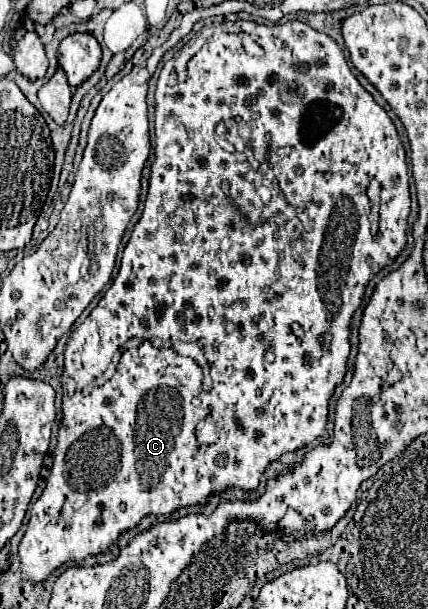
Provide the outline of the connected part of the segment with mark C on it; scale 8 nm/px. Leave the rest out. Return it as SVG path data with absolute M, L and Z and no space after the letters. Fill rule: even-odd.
M236 21L228 25L228 29L224 23L202 45L202 49L188 61L186 71L188 71L186 79L178 81L174 73L174 59L168 59L160 71L156 93L154 93L156 149L154 149L154 163L150 167L150 189L148 189L148 197L144 203L144 213L140 221L134 225L134 231L124 249L116 279L112 281L110 289L104 293L100 303L84 319L84 323L74 329L66 345L66 351L64 351L62 379L64 379L64 385L68 383L68 377L74 379L74 389L66 391L62 397L62 423L58 425L58 445L54 451L52 473L46 481L46 489L42 491L40 499L32 505L30 521L28 521L26 533L18 547L22 579L34 585L42 585L58 567L62 567L68 561L84 561L90 555L100 555L108 551L108 547L116 543L124 531L134 529L140 523L140 519L146 515L168 517L180 507L190 507L196 503L202 505L210 499L210 495L222 493L226 489L256 491L260 477L264 475L266 467L272 461L276 461L280 455L288 451L294 453L306 447L308 443L312 443L314 439L322 437L326 431L326 423L328 423L328 401L334 395L336 385L342 383L346 375L346 363L350 355L348 337L350 337L352 315L362 303L368 281L380 269L392 265L396 257L400 255L400 251L406 247L406 227L408 227L408 215L410 215L406 151L402 147L402 141L398 139L392 119L382 107L378 107L372 95L352 75L348 61L344 57L344 51L338 47L334 39L330 39L326 33L312 29L310 25L302 21L286 21L286 23ZM252 113L260 117L254 121L258 123L258 141L270 141L270 169L272 165L276 165L274 159L280 159L280 165L282 165L282 159L284 161L290 159L288 161L290 173L296 173L296 183L304 183L304 197L310 197L312 231L310 235L306 235L306 239L294 242L293 245L292 237L286 233L286 225L278 217L276 209L270 203L264 205L256 193L256 183L258 179L264 177L264 169L260 167L258 171L254 171L250 167L250 161L240 163L228 147L226 149L222 147L220 143L222 139L216 135L216 127L232 125L234 115L236 117L240 115L242 121L252 121ZM186 325L190 325L190 329L202 329L202 337L206 337L206 349L203 350L194 344L194 341L186 343L186 341L176 339L172 341L172 345L166 343L166 333L182 333ZM294 325L300 325L302 337L294 335L294 329L292 329ZM64 507L66 507L68 519L62 517Z

